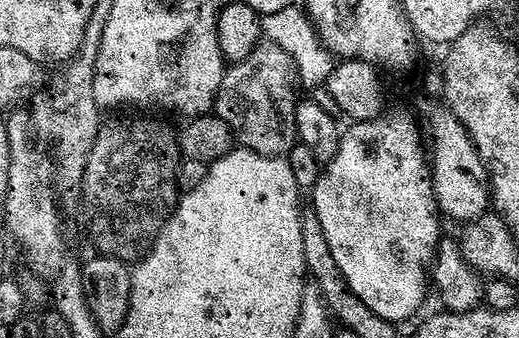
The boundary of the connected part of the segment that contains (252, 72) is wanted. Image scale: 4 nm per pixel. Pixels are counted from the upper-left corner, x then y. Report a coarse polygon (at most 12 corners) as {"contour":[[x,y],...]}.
{"contour":[[262,38],[226,67],[215,115],[240,147],[298,143],[297,63]]}

